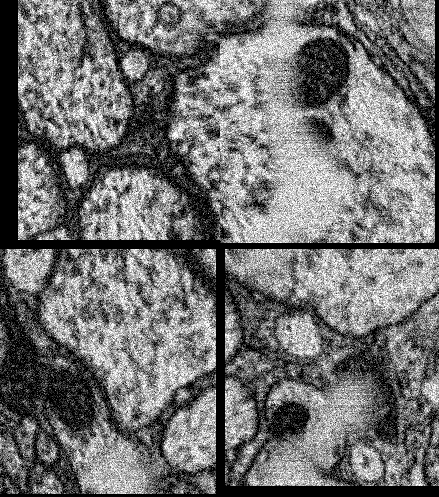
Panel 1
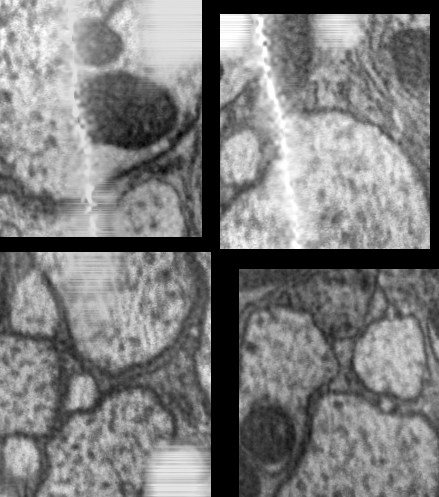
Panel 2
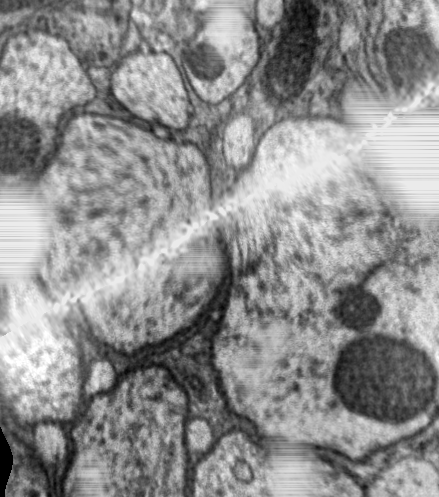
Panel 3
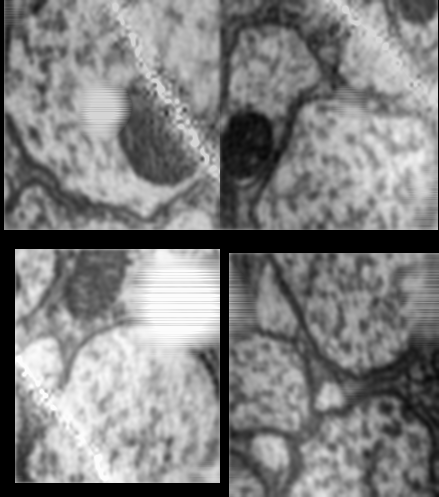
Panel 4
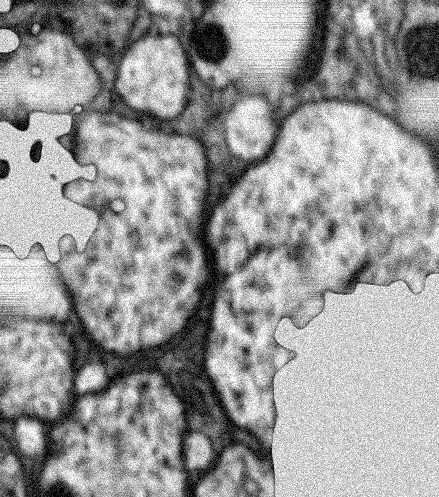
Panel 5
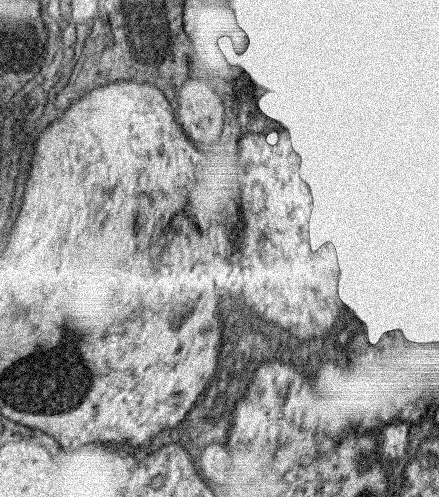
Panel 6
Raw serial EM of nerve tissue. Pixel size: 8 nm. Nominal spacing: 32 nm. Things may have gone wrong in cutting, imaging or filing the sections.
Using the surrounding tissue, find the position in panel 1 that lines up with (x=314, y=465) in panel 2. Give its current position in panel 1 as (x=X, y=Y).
(x=96, y=354)

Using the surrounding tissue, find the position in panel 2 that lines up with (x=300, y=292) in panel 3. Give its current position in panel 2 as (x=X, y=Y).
(x=51, y=43)

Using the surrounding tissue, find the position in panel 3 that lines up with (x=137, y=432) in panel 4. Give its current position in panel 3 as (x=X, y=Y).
(x=373, y=204)

